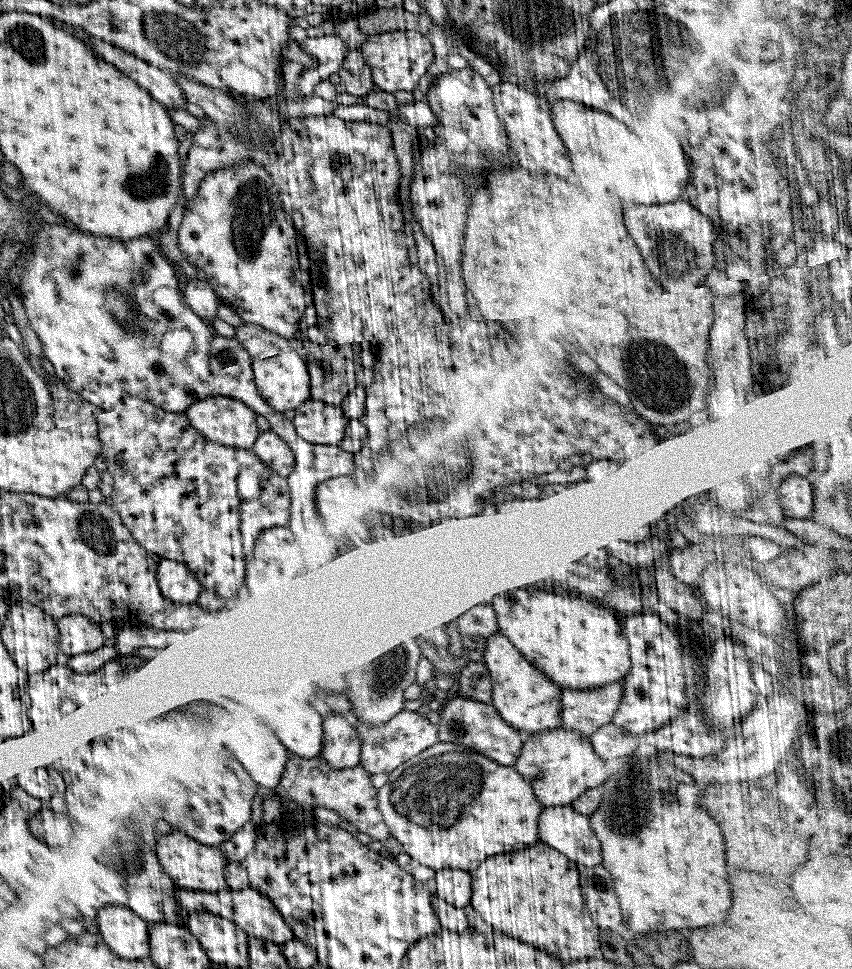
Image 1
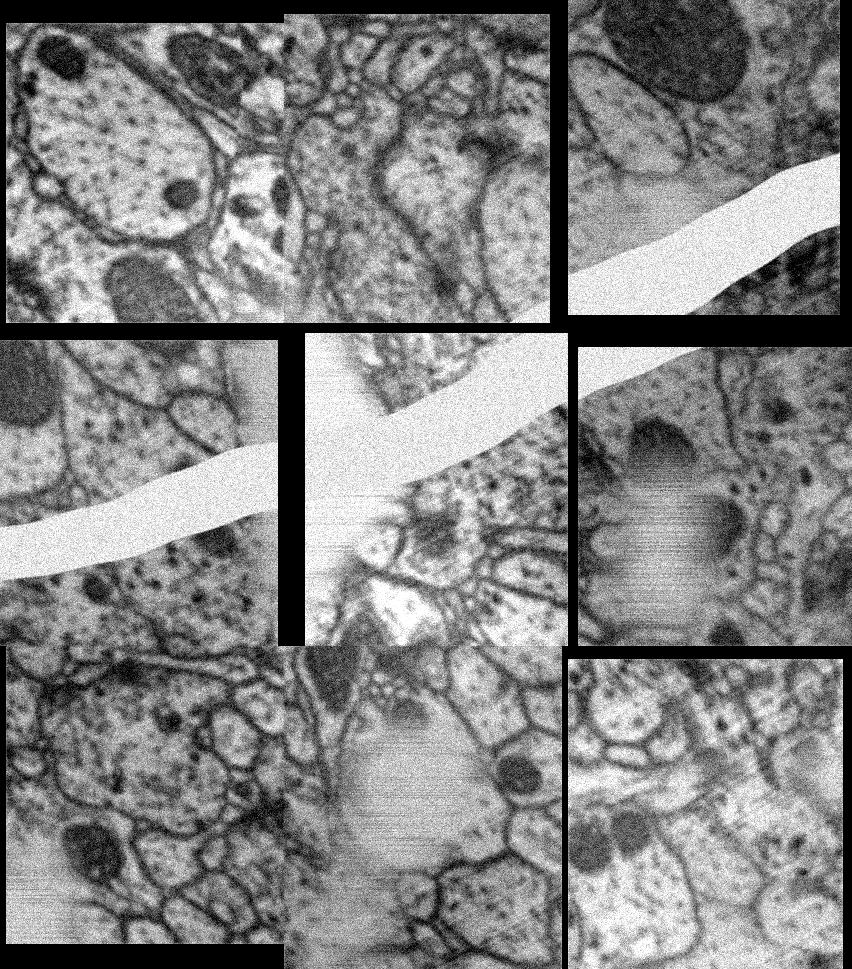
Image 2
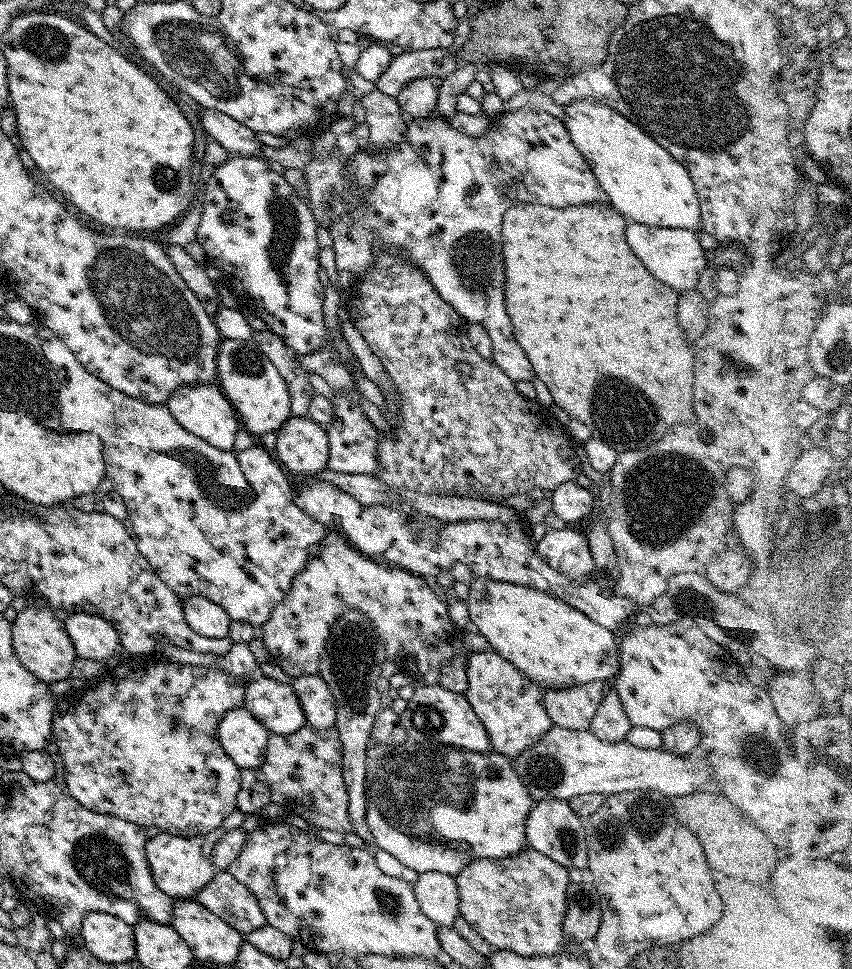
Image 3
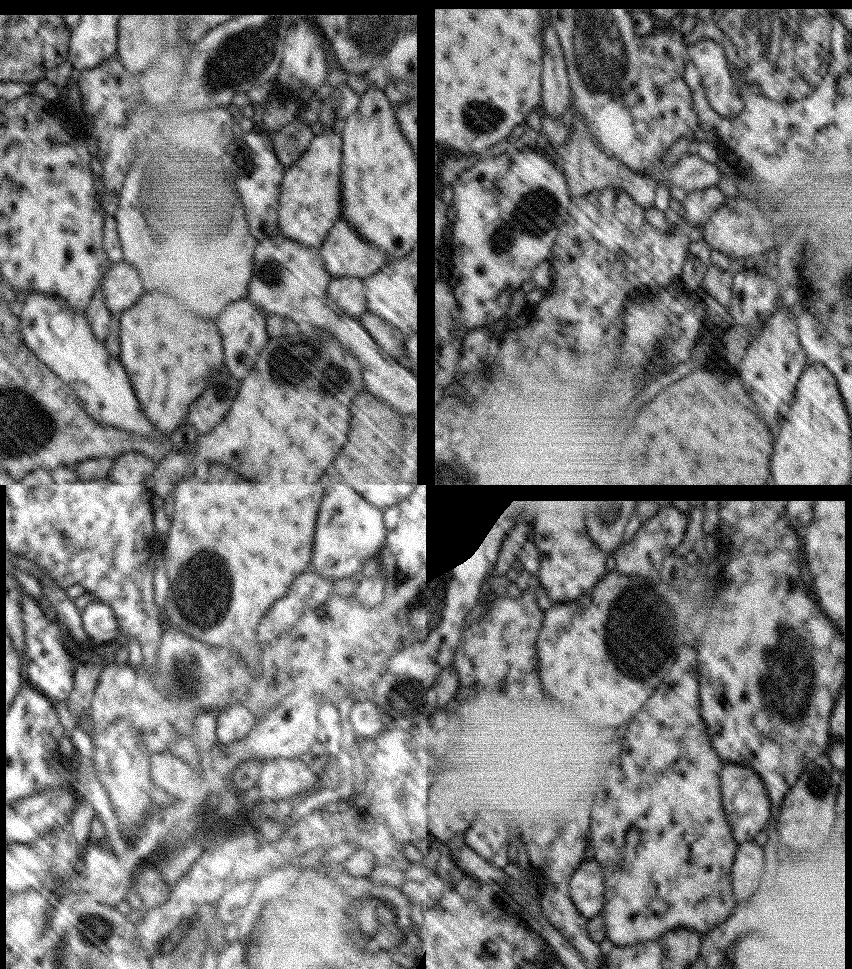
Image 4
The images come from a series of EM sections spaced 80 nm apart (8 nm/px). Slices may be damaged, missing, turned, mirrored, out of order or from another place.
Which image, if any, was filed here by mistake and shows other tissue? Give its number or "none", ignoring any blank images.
none

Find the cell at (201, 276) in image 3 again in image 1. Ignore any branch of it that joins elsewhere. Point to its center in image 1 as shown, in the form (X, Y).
(200, 296)

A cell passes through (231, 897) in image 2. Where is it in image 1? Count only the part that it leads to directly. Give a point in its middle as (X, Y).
(256, 914)

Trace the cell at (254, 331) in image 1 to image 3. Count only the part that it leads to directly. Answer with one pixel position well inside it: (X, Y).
(296, 377)

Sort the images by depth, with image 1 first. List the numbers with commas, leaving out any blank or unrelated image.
1, 4, 2, 3

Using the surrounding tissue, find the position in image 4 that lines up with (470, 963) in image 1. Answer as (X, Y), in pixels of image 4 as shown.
(79, 353)

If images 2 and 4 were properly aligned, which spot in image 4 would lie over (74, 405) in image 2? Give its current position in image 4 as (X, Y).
(665, 695)

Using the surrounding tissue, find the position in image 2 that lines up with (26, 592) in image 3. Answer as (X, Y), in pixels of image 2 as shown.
(9, 635)

